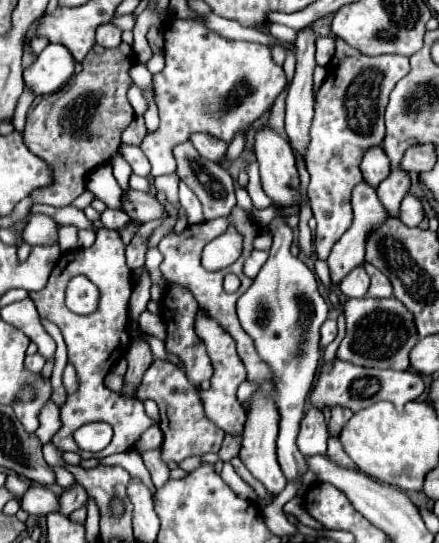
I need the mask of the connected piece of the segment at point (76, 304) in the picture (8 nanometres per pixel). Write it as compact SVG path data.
M76 276L66 288L66 306L76 314L92 312L92 282L86 276Z

